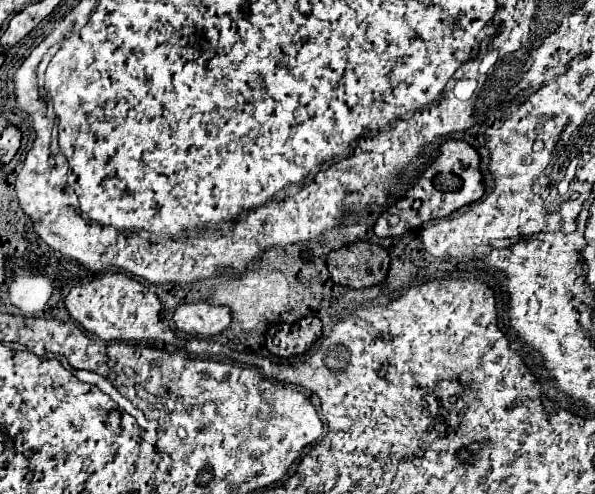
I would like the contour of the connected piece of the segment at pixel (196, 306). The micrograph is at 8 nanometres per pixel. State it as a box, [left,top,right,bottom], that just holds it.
[174,303,232,339]

